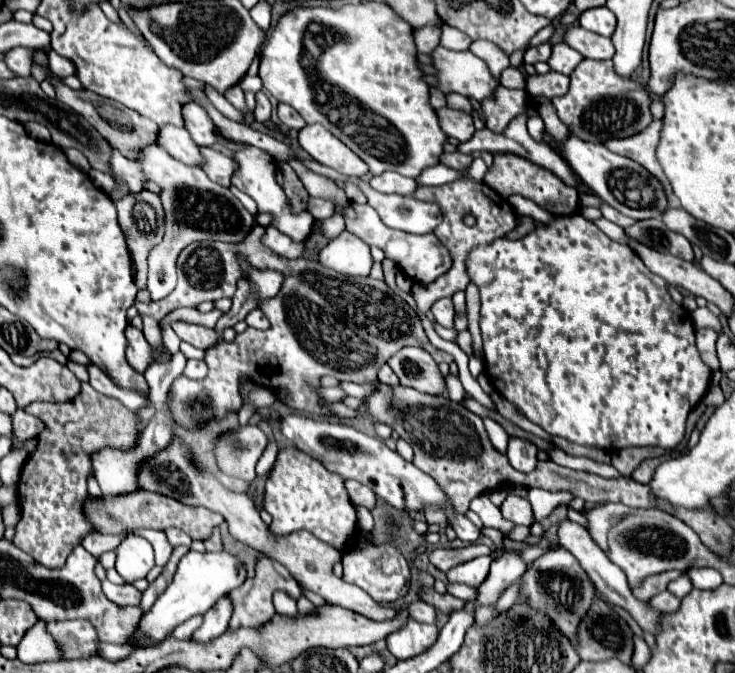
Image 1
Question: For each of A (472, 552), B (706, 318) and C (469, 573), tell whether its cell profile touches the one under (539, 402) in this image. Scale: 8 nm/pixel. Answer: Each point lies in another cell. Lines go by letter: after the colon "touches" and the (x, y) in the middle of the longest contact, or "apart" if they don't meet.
A: apart
B: touches (693, 321)
C: apart

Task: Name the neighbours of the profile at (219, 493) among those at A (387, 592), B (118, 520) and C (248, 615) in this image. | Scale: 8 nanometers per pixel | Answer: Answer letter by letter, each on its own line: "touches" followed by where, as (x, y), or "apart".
A: touches (365, 591)
B: touches (185, 503)
C: touches (285, 569)

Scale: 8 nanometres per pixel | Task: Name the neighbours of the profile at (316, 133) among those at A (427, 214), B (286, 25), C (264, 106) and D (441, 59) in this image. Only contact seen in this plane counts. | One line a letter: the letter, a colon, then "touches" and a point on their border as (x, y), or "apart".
A: touches (336, 169)
B: touches (343, 143)
C: apart
D: apart

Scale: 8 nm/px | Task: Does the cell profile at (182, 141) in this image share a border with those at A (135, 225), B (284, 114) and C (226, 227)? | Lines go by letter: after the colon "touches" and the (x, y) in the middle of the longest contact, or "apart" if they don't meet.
A: apart
B: apart
C: touches (174, 157)

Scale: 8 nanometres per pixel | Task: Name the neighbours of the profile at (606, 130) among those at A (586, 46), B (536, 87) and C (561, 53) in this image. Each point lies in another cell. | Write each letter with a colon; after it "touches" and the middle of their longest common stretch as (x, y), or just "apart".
A: touches (597, 59)
B: touches (566, 91)
C: touches (576, 66)

